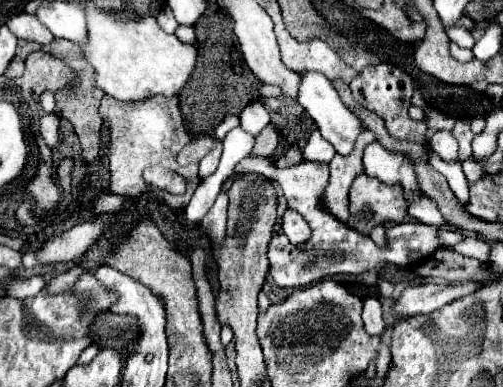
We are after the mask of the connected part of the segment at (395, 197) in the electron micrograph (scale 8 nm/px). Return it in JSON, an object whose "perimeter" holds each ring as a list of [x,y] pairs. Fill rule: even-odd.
{"perimeter":[[[359,174],[349,190],[349,220],[345,226],[369,234],[377,224],[397,224],[407,216],[409,202],[401,186],[389,186]]]}

